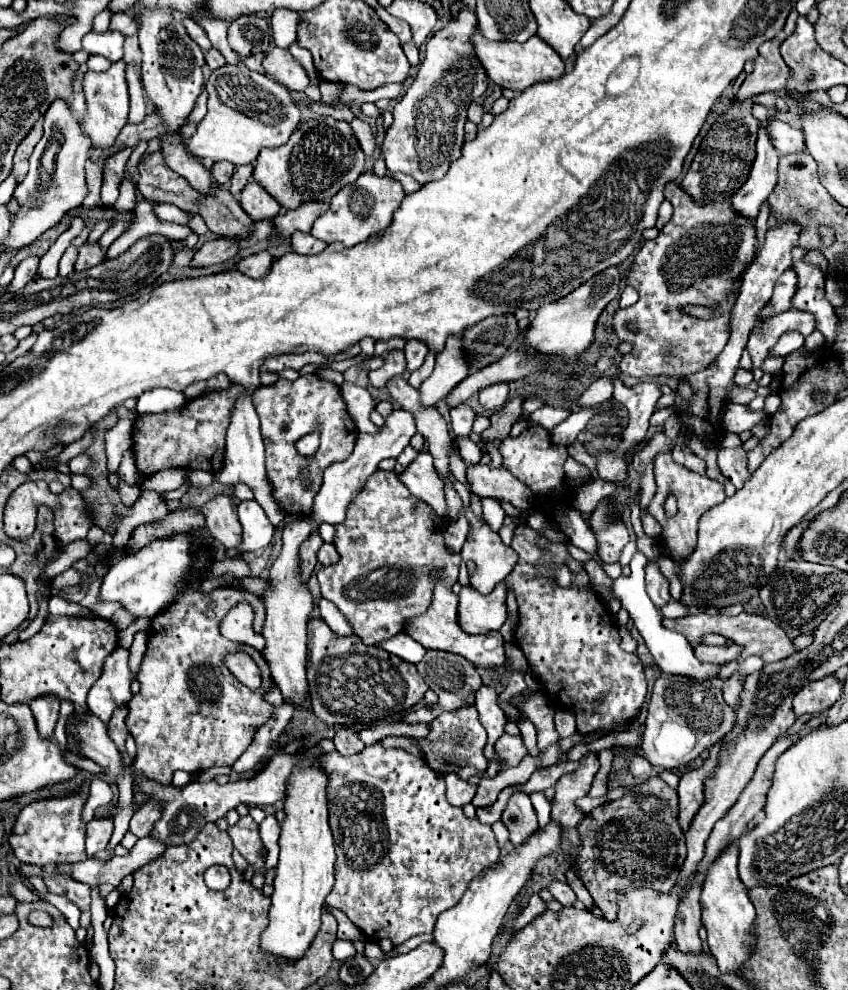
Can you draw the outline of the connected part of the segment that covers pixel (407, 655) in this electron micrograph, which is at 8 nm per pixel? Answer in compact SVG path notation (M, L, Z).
M399 632L399 634L393 636L391 640L379 642L379 648L387 650L389 654L395 654L395 656L411 662L411 664L417 664L417 662L425 656L425 648L423 648L419 642L415 642L415 640L413 640L409 634L405 634L405 632Z

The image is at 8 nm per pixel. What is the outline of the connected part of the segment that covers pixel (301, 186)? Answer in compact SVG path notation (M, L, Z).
M319 116L307 122L301 122L299 128L291 134L289 142L279 148L265 148L255 164L253 178L259 182L283 208L299 208L305 202L329 202L343 186L353 184L365 170L365 154L359 140L355 138L349 122L335 120L333 116Z

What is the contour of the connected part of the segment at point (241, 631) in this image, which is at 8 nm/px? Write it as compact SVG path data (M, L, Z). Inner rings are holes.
M237 604L221 622L221 634L229 640L249 644L257 650L265 648L265 640L261 634L253 630L253 610L249 604Z

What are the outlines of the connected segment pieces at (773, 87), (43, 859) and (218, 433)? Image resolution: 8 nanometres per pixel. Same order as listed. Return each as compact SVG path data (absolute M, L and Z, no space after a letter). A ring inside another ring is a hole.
M773 38L759 48L753 72L741 84L735 100L747 100L763 92L781 92L791 78L791 68L787 68L783 56L779 54L779 40Z
M81 786L71 796L61 798L43 798L29 802L21 814L17 816L17 824L13 828L13 834L9 838L9 844L19 858L19 862L25 864L57 864L57 862L81 862L87 860L85 856L85 828L83 822L83 806L89 798L87 786Z
M233 384L227 390L199 396L191 400L183 410L169 414L145 414L133 424L133 442L137 452L137 468L143 476L151 476L165 468L191 468L219 472L225 460L225 432L231 418L235 400L245 392Z

